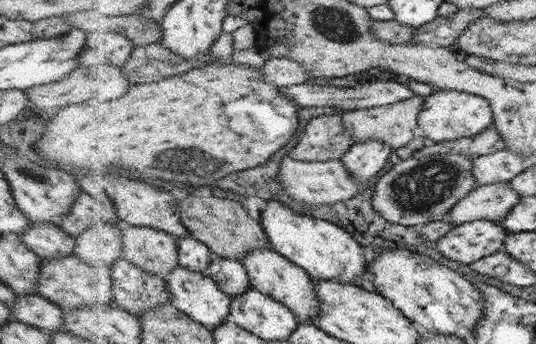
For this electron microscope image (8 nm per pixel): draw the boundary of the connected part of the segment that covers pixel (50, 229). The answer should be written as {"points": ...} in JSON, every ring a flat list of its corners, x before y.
{"points":[[32,222,20,238,42,259,74,253,75,238,52,222]]}

